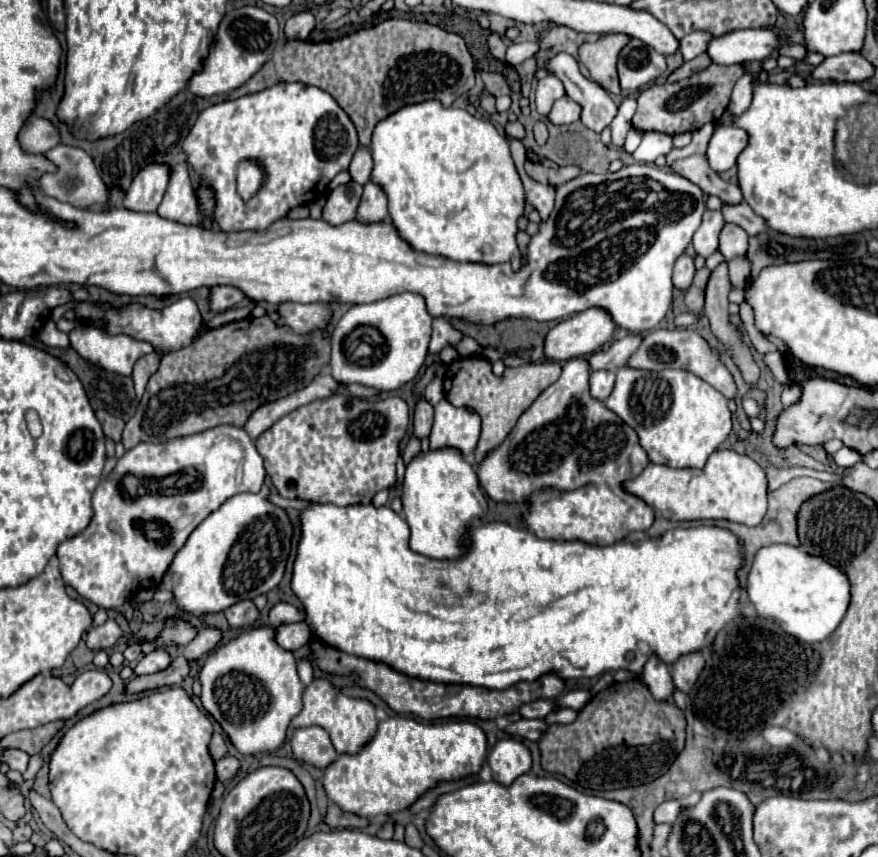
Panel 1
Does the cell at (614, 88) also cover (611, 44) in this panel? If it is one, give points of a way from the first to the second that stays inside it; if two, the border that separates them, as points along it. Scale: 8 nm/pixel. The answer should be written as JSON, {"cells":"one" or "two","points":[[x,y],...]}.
{"cells":"one","points":[[606,81]]}

